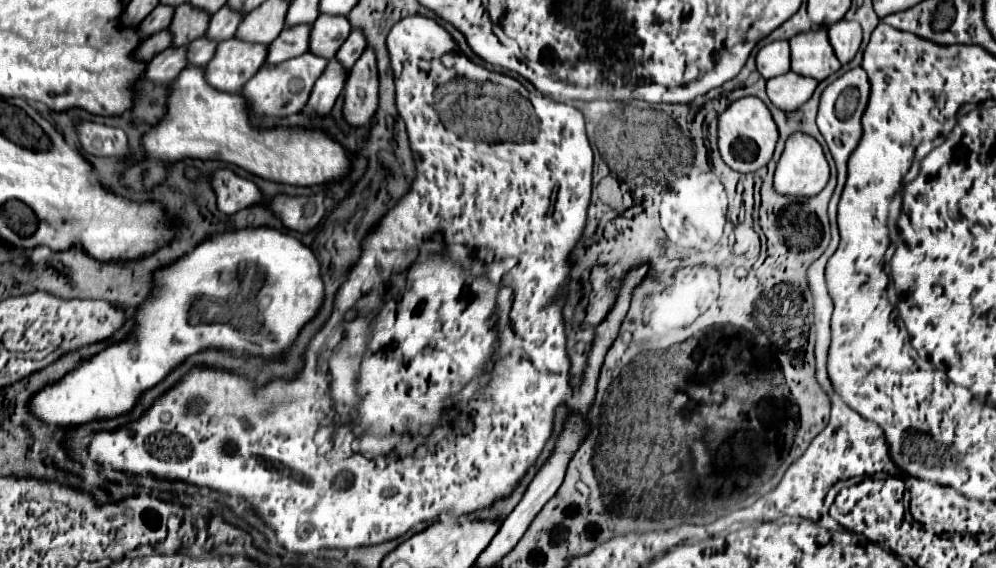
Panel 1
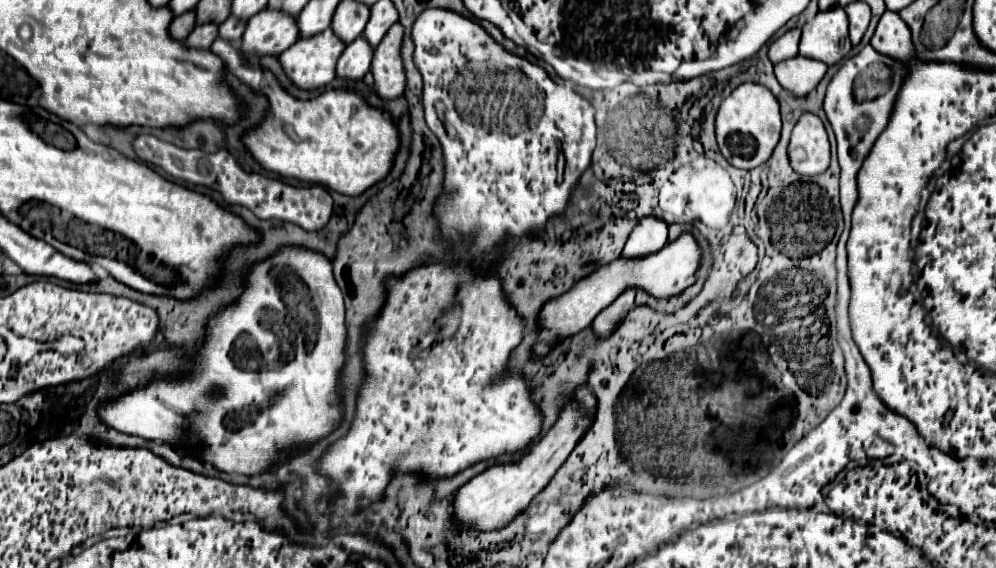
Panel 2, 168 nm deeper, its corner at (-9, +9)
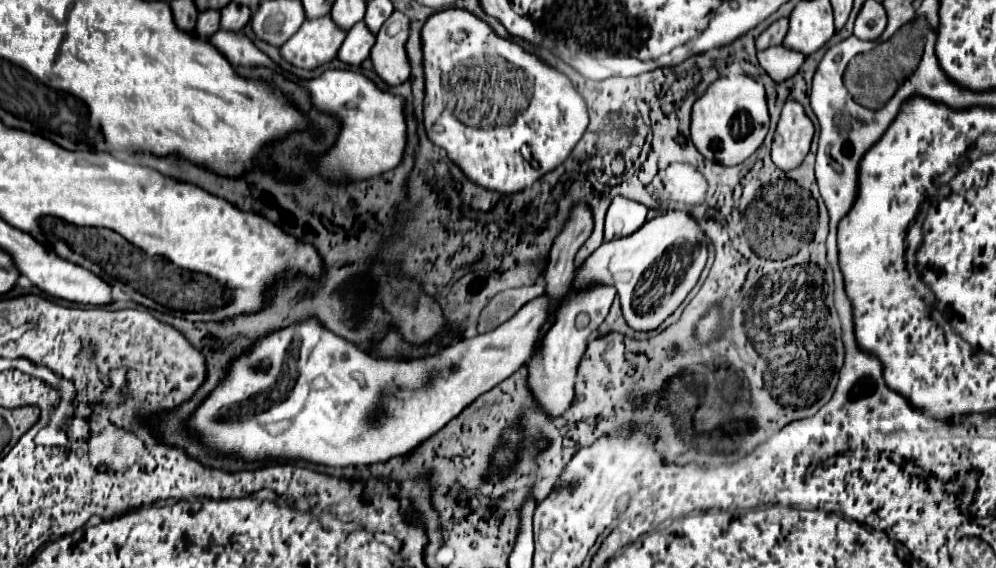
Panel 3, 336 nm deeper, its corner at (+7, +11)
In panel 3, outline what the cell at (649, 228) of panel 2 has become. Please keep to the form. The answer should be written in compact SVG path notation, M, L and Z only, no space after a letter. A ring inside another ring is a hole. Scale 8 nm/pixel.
M614 198L608 212L606 212L606 226L604 226L604 240L616 240L634 234L644 226L648 208L628 198Z

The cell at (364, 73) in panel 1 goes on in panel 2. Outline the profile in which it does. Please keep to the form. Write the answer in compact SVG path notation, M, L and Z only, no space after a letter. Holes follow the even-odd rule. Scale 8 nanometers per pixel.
M394 24L388 30L388 36L384 36L380 46L374 50L372 74L376 80L376 90L384 100L392 100L404 94L404 66L400 60L402 38L404 26Z

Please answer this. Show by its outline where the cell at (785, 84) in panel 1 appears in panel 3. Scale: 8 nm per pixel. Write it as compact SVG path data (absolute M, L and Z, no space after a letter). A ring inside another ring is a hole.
M772 46L758 52L758 62L774 82L784 82L798 74L806 56L784 46Z

